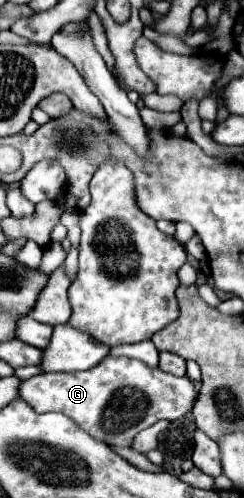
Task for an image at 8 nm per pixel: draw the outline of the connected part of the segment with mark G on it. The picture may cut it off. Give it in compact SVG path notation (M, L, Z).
M105 357L97 367L79 371L79 373L41 373L27 381L21 381L19 385L19 397L27 401L37 413L47 411L59 411L69 415L75 423L79 423L87 433L97 433L101 441L107 441L109 445L119 447L131 447L133 437L141 431L151 427L153 423L167 419L179 419L183 417L197 399L197 387L187 377L173 377L161 369L151 369L149 365L129 359L129 357Z

